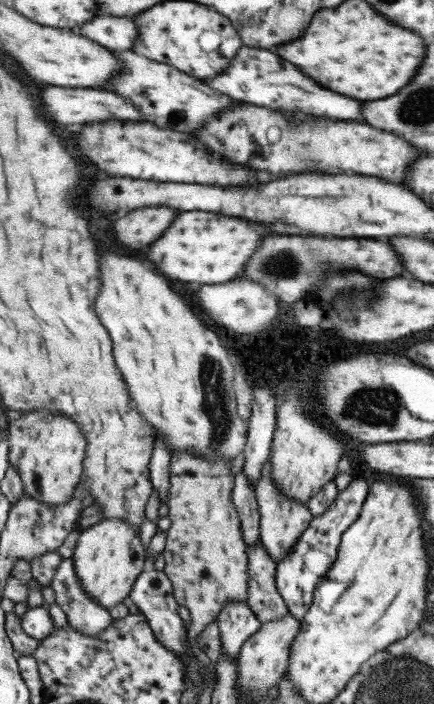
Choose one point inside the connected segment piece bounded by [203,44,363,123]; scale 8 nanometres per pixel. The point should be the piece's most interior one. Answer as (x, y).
(259, 76)

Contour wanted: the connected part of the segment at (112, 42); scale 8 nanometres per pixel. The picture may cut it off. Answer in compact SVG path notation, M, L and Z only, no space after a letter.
M134 16L95 18L93 22L81 26L77 33L113 51L131 50L138 42L138 26Z

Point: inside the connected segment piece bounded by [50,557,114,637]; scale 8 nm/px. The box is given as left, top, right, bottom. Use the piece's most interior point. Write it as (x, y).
(84, 613)

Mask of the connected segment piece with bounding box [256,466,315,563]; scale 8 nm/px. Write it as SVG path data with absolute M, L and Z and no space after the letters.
M270 466L264 469L264 474L256 487L262 516L260 520L260 538L268 554L279 563L279 560L283 560L294 551L295 545L299 542L307 527L312 525L311 522L313 522L315 516L307 503L302 502L302 500L296 500L296 498L289 498L284 492L280 491L278 483L274 482L270 470Z

